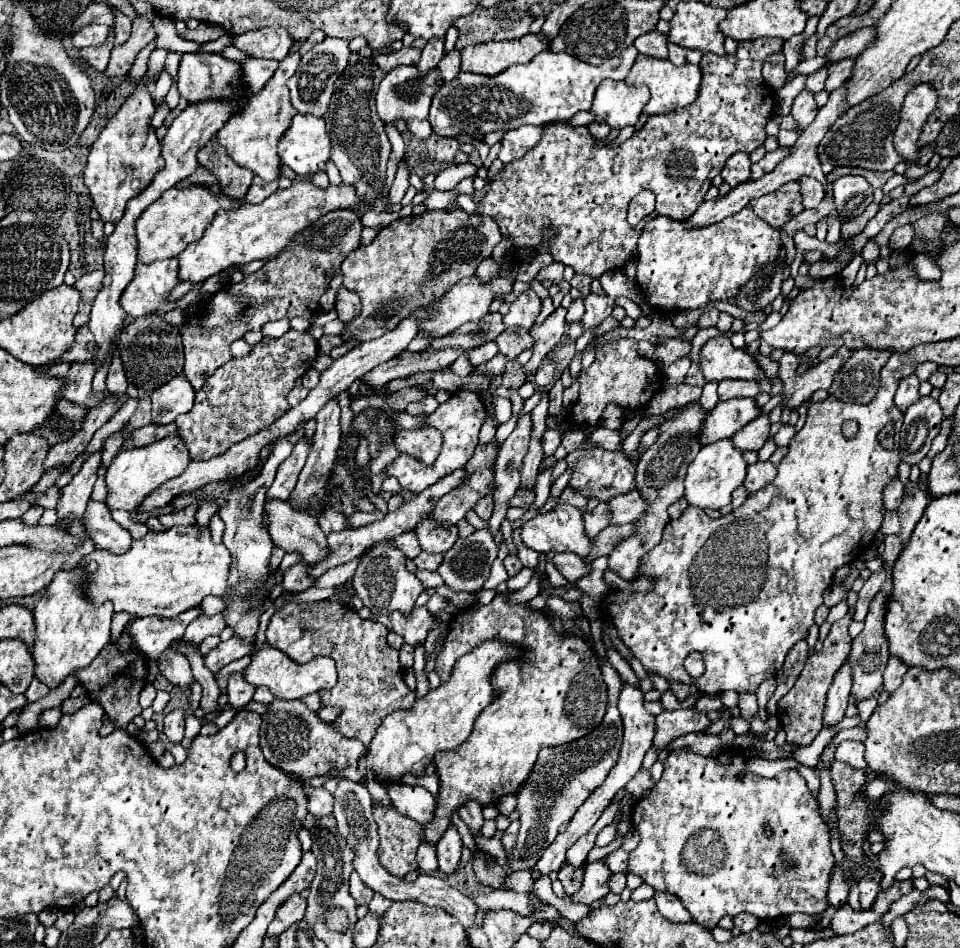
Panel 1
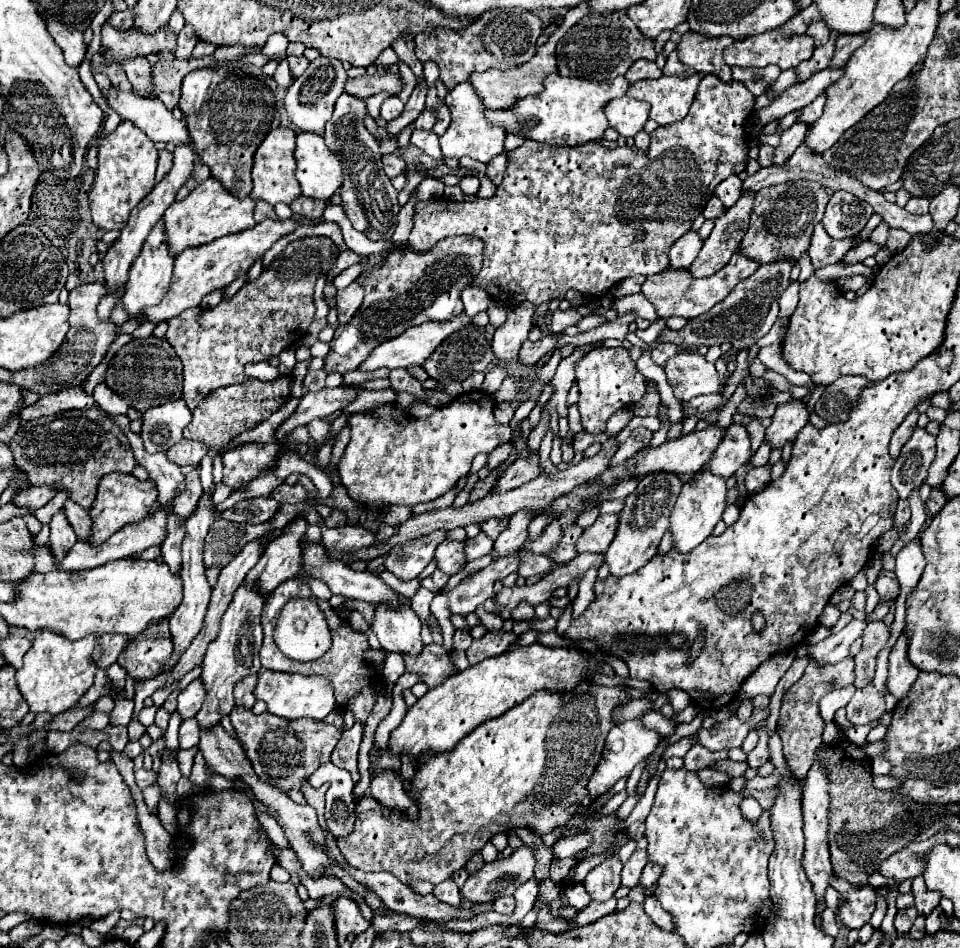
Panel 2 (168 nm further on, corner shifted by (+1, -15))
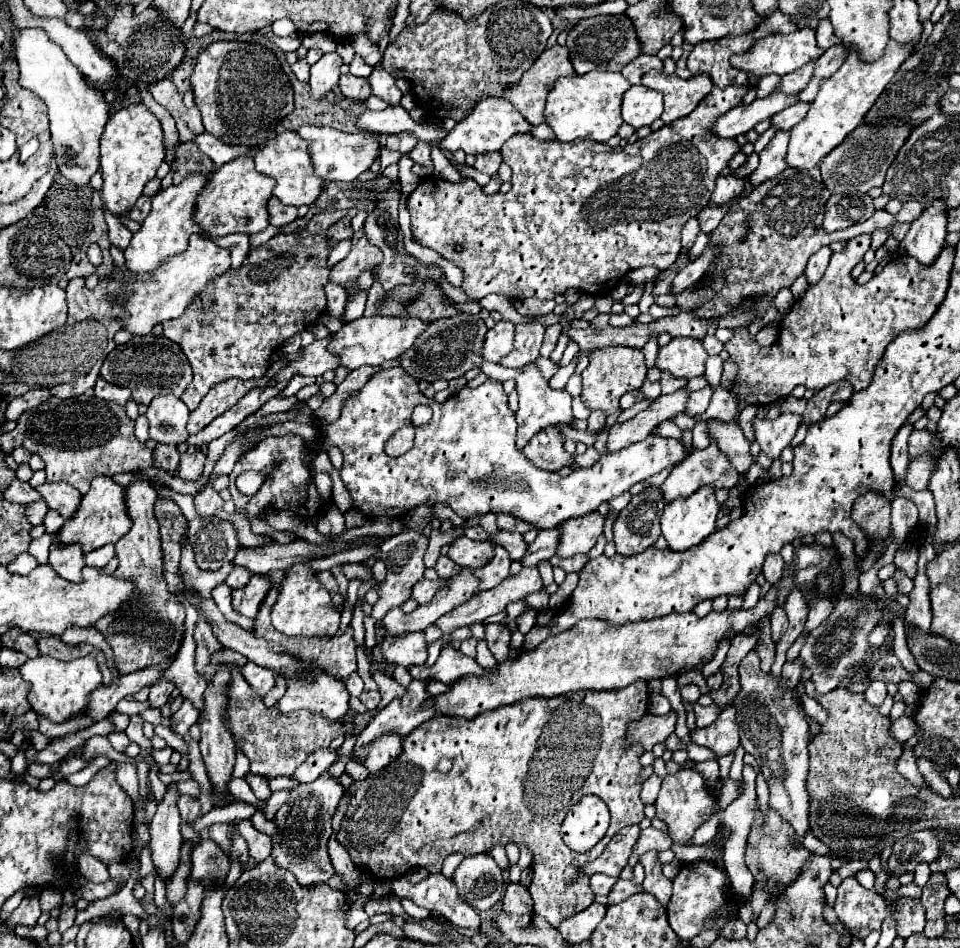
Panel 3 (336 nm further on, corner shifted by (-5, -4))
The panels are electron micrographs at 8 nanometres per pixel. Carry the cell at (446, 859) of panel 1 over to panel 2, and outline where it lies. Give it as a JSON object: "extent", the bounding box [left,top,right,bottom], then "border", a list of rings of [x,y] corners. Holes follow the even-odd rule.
{"extent":[432,876,460,906],"border":[[[452,876],[448,880],[444,880],[444,882],[440,882],[438,886],[434,886],[432,894],[440,902],[446,902],[450,906],[460,906],[460,890],[458,890],[458,886],[456,886],[456,882],[454,882]]]}

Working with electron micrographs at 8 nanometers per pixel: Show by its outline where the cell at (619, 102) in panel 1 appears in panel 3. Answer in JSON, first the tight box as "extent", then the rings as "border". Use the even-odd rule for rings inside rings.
{"extent":[622,85,662,129],"border":[[[632,85],[624,93],[622,101],[622,119],[634,129],[648,127],[662,113],[662,93],[648,89],[644,85]]]}

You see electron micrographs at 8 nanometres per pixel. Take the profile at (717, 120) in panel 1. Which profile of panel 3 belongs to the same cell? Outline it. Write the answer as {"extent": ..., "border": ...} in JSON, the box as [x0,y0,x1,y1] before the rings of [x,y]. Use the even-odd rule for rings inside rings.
{"extent":[406,85,746,301],"border":[[[730,85],[724,91],[714,87],[712,93],[686,117],[664,125],[658,131],[652,131],[646,139],[636,141],[634,145],[626,145],[626,147],[608,147],[608,145],[598,145],[594,141],[572,141],[572,143],[562,143],[562,141],[540,141],[532,135],[514,135],[510,137],[504,147],[502,147],[502,157],[506,159],[506,163],[512,167],[512,189],[508,193],[496,193],[496,195],[486,195],[478,183],[474,179],[462,179],[458,183],[450,183],[446,179],[436,179],[436,177],[426,177],[418,183],[418,187],[408,195],[406,207],[412,215],[412,233],[416,237],[416,241],[420,245],[426,245],[434,251],[438,251],[444,259],[452,261],[456,267],[462,269],[464,279],[462,279],[462,289],[464,293],[472,299],[472,301],[480,301],[482,297],[496,293],[496,295],[504,295],[504,297],[514,297],[514,299],[528,299],[528,297],[536,297],[536,299],[554,299],[556,295],[564,295],[568,289],[580,289],[584,293],[590,295],[602,295],[602,293],[610,293],[616,283],[624,277],[624,273],[644,267],[644,265],[654,265],[660,271],[662,269],[670,269],[670,265],[674,265],[678,253],[680,253],[680,231],[684,227],[684,223],[690,217],[696,217],[706,205],[708,199],[714,191],[714,181],[718,177],[718,173],[722,169],[728,167],[728,161],[740,151],[736,141],[726,141],[726,139],[718,139],[714,137],[708,127],[714,125],[716,117],[720,117],[722,113],[730,111],[732,107],[740,105],[742,95],[746,93],[744,87],[736,87]],[[460,245],[462,251],[456,253],[454,247]]]}

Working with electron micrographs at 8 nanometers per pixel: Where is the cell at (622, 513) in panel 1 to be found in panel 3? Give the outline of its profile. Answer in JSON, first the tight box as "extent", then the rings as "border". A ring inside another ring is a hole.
{"extent":[556,511,606,559],"border":[[[598,511],[586,513],[586,517],[572,517],[570,521],[562,521],[562,525],[558,525],[562,537],[558,541],[556,557],[566,559],[578,553],[588,553],[602,535],[604,521],[606,517],[602,517]]]}

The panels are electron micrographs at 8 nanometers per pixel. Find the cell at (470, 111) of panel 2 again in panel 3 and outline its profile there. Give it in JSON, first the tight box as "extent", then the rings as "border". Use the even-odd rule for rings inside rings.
{"extent":[440,97,532,155],"border":[[[486,97],[470,111],[470,115],[464,121],[460,121],[448,133],[448,137],[440,143],[440,147],[450,153],[462,149],[464,153],[472,153],[472,155],[486,153],[486,151],[500,151],[502,145],[508,141],[508,137],[512,137],[514,133],[530,133],[530,129],[532,125],[514,109],[514,105],[510,105],[510,101]]]}

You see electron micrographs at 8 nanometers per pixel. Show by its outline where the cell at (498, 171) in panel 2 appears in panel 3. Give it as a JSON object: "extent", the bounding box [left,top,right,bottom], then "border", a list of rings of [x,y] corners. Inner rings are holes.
{"extent":[474,151,502,177],"border":[[[494,151],[494,153],[480,153],[480,155],[476,155],[474,169],[492,177],[492,175],[498,173],[500,163],[502,163],[502,155],[498,151]]]}

